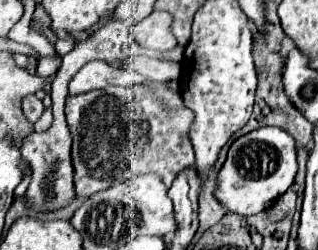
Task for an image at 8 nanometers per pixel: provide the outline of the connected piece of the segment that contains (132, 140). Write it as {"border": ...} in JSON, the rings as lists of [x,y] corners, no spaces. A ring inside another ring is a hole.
{"border":[[[141,85],[107,87],[67,97],[65,115],[73,137],[71,157],[79,197],[89,197],[143,173],[157,173],[169,187],[181,169],[195,163],[189,141],[193,111],[187,107],[161,109]]]}

